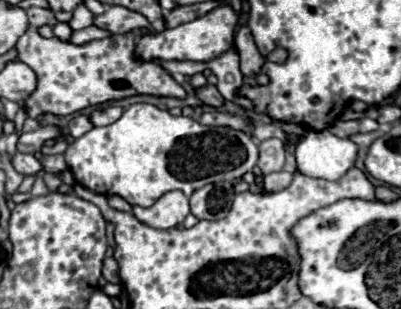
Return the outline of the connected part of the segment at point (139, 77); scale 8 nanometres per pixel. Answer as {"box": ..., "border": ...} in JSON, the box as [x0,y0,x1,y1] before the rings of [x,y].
{"box":[16,28,186,118],"border":[[[28,28],[16,44],[18,60],[28,64],[38,76],[38,88],[26,100],[28,116],[38,118],[46,112],[66,116],[88,106],[122,100],[136,94],[186,98],[186,90],[176,84],[176,80],[160,64],[138,62],[134,58],[134,42],[136,34],[124,32],[76,46],[72,42],[58,40],[56,36],[46,40],[34,28]]]}

